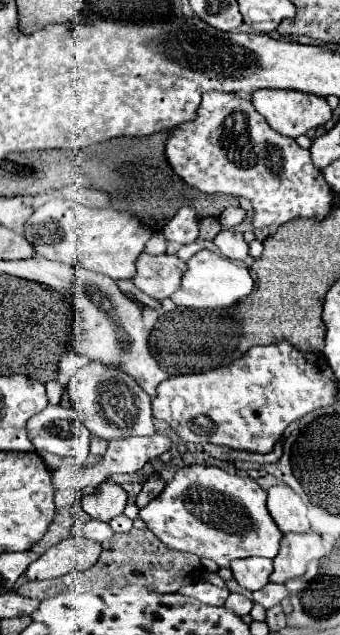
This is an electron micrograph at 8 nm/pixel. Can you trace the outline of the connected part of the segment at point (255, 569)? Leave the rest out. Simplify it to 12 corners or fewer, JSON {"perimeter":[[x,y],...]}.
{"perimeter":[[265,557],[231,561],[233,579],[247,591],[269,583],[273,561]]}

